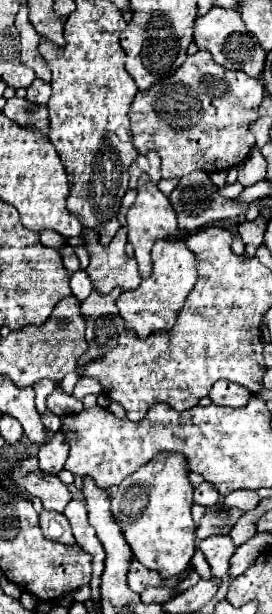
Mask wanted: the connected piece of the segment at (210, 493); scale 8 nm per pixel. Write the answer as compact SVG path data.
M204 481L202 485L198 485L198 487L194 489L194 501L196 501L198 505L210 507L210 505L216 505L218 499L220 499L220 493L218 493L216 487L214 487L212 483L208 483L208 481Z

